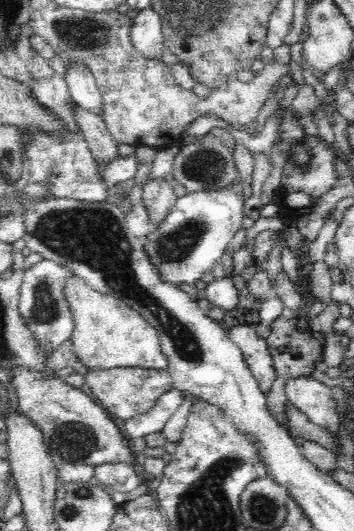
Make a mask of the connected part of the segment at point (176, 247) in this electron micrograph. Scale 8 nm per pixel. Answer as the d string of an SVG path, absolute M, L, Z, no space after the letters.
M236 180L220 189L200 190L179 197L170 209L166 222L152 231L144 245L164 280L174 284L194 284L202 275L212 272L244 219L244 183Z

